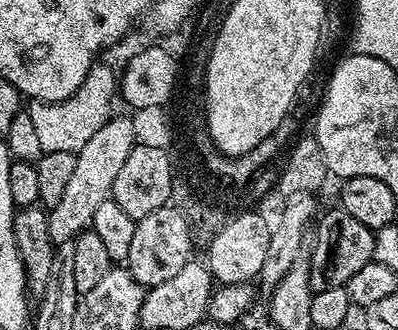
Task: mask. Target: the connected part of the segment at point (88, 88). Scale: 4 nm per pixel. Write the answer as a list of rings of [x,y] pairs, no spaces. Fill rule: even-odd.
[[[93,63],[82,86],[70,98],[58,103],[33,101],[29,105],[28,111],[44,152],[80,152],[82,146],[86,146],[90,138],[111,119],[112,100],[115,101],[118,92],[118,76],[115,70],[113,72],[110,67],[100,63]]]

